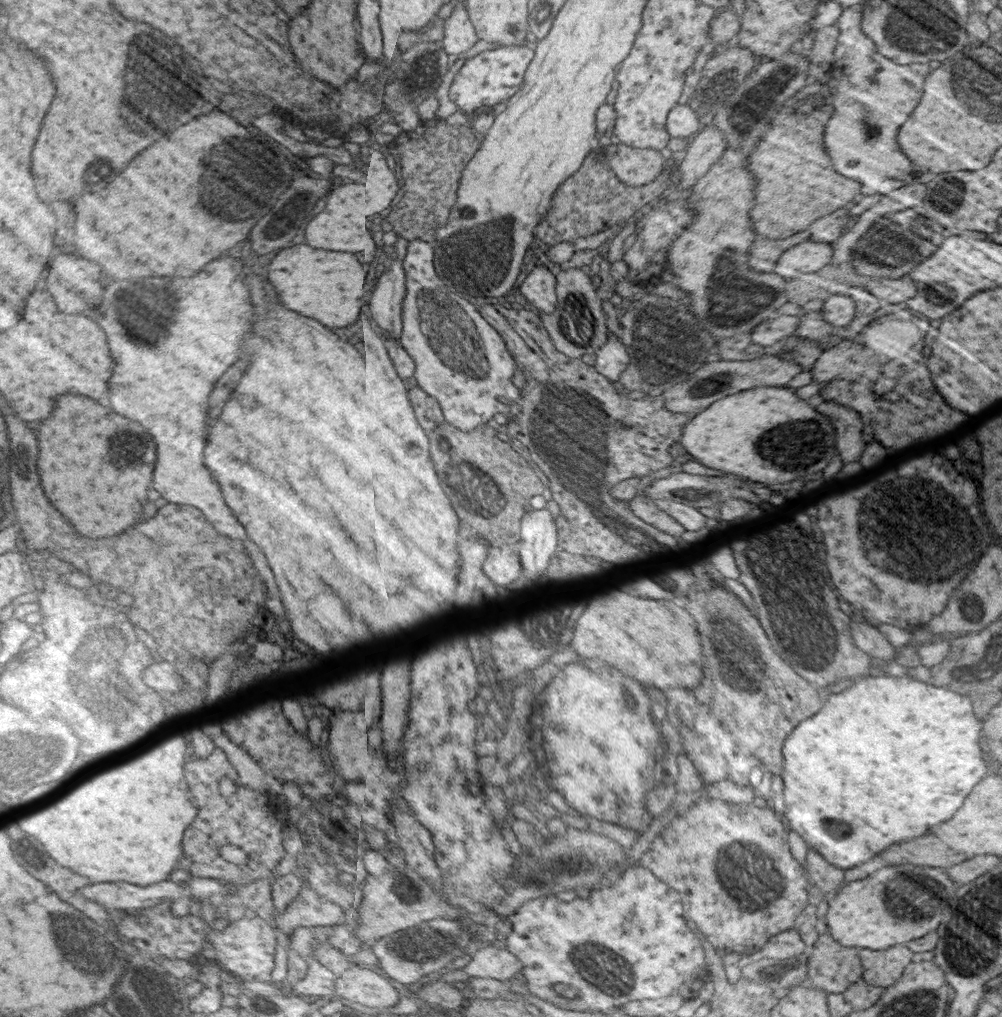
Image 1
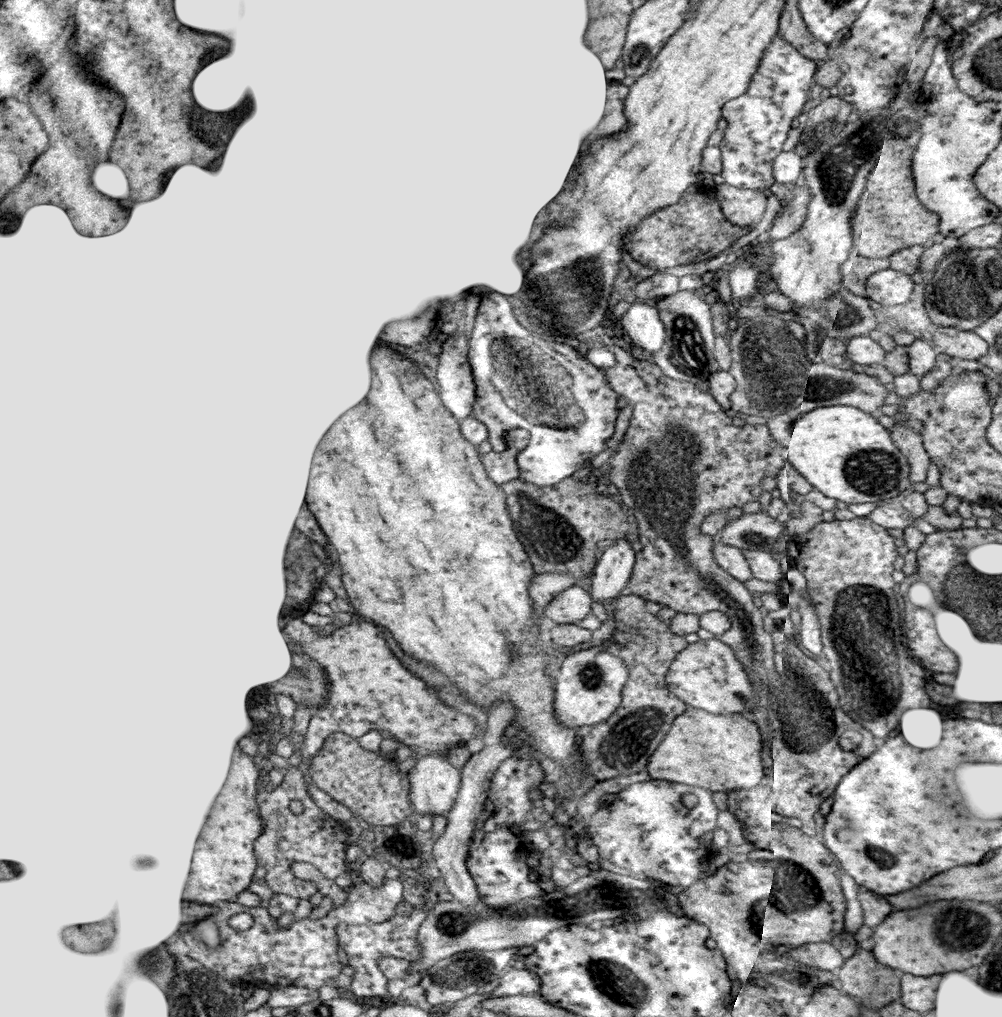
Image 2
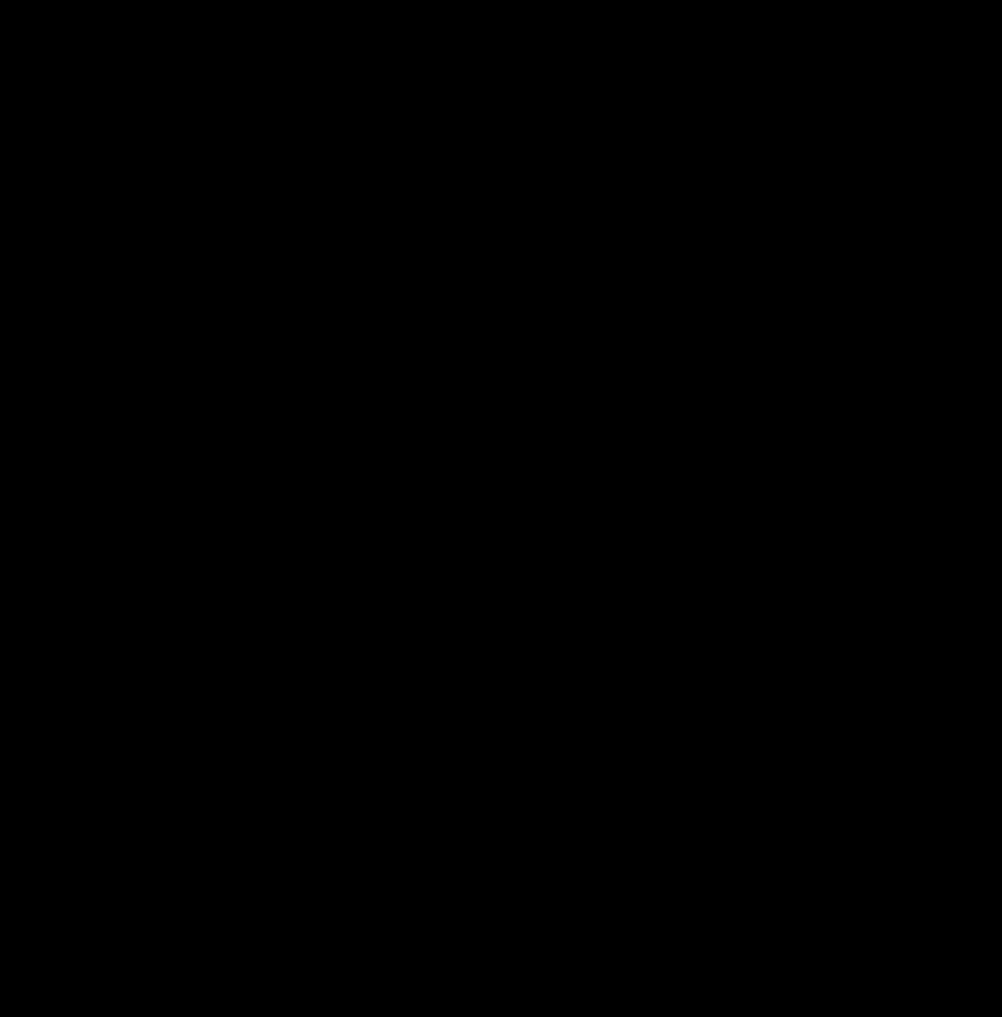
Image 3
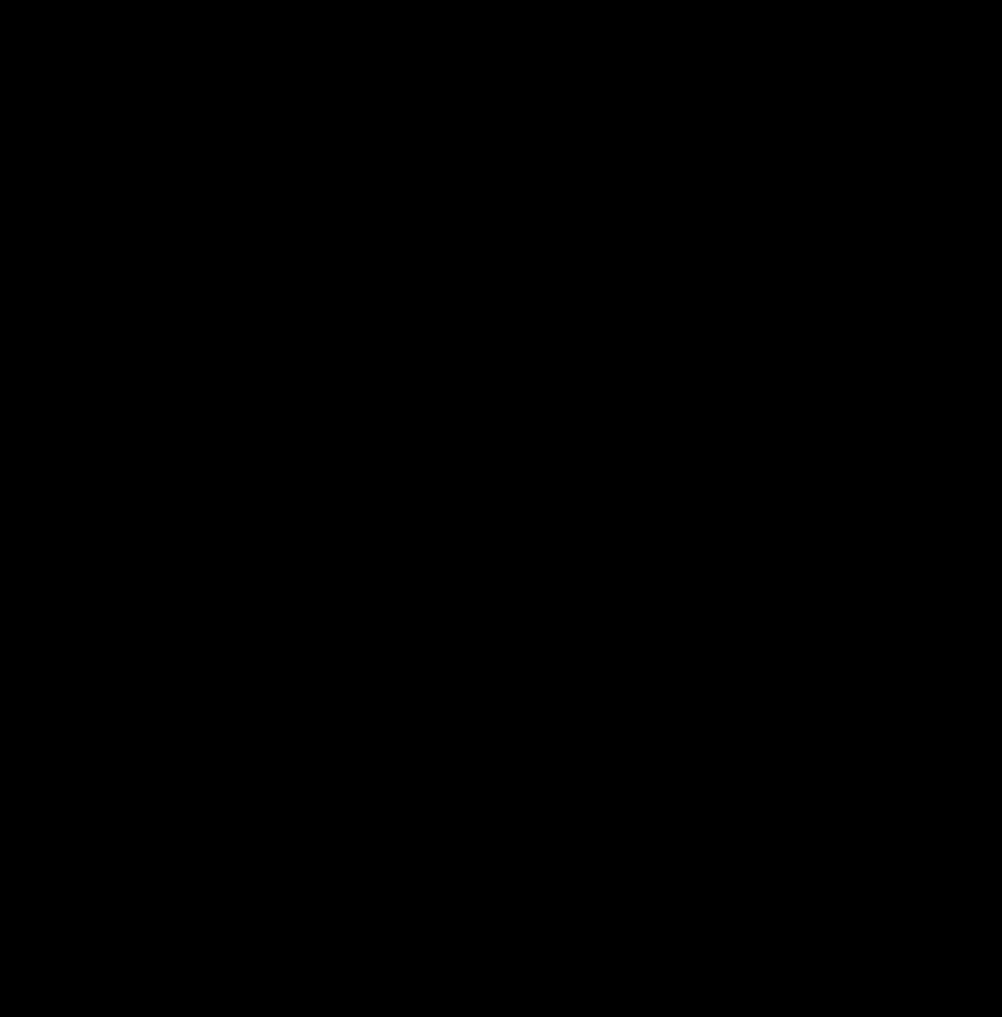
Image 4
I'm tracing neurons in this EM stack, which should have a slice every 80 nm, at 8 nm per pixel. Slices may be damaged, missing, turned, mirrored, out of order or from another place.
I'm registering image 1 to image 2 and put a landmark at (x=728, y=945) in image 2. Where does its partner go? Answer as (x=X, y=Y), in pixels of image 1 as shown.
(x=703, y=910)

